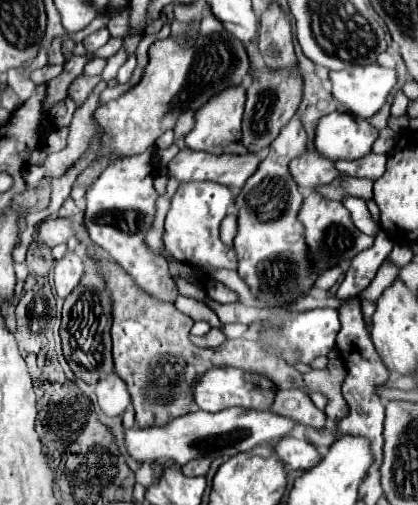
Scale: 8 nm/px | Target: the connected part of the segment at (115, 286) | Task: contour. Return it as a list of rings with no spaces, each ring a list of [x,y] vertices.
[[[53,217],[39,225],[39,239],[47,245],[67,243],[69,237],[75,237],[85,247],[85,257],[101,269],[101,277],[105,277],[111,301],[113,301],[113,359],[115,359],[115,373],[127,383],[131,393],[131,401],[135,407],[135,419],[139,427],[153,427],[167,423],[179,415],[189,413],[189,405],[193,403],[193,385],[201,377],[201,373],[213,367],[241,367],[253,373],[261,373],[269,377],[279,389],[291,389],[297,383],[305,383],[311,389],[323,391],[329,397],[327,405],[327,421],[335,425],[341,417],[347,417],[347,405],[341,395],[341,383],[345,379],[345,367],[341,359],[331,359],[327,369],[313,369],[305,375],[295,371],[283,359],[267,355],[261,351],[261,343],[257,339],[237,339],[225,341],[219,349],[199,349],[189,341],[189,331],[193,319],[181,311],[177,311],[171,303],[153,301],[153,309],[147,309],[147,297],[143,291],[135,289],[133,279],[113,261],[103,259],[97,255],[97,247],[87,237],[87,231],[81,223],[73,219]]]

